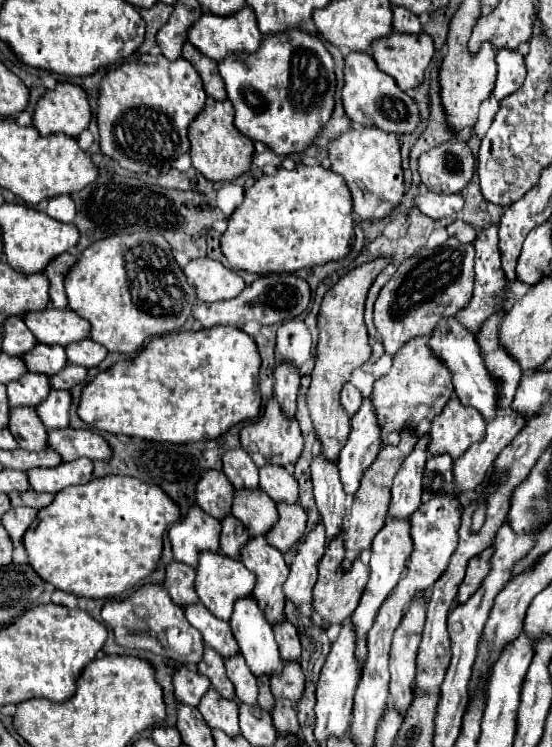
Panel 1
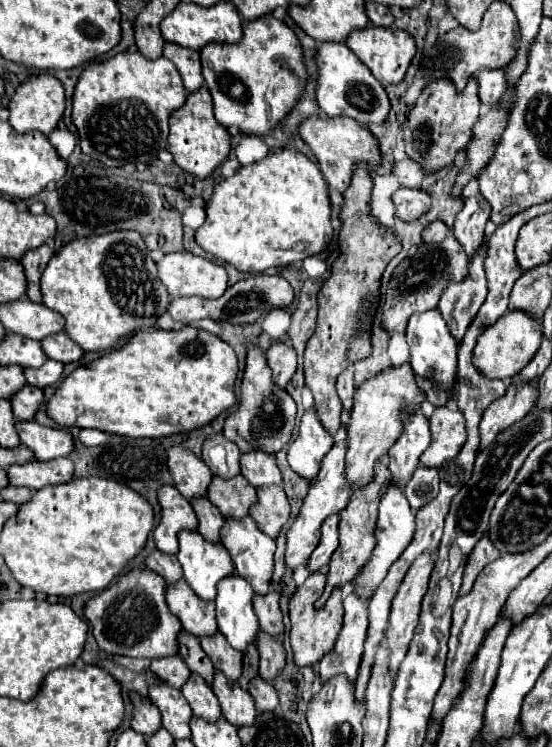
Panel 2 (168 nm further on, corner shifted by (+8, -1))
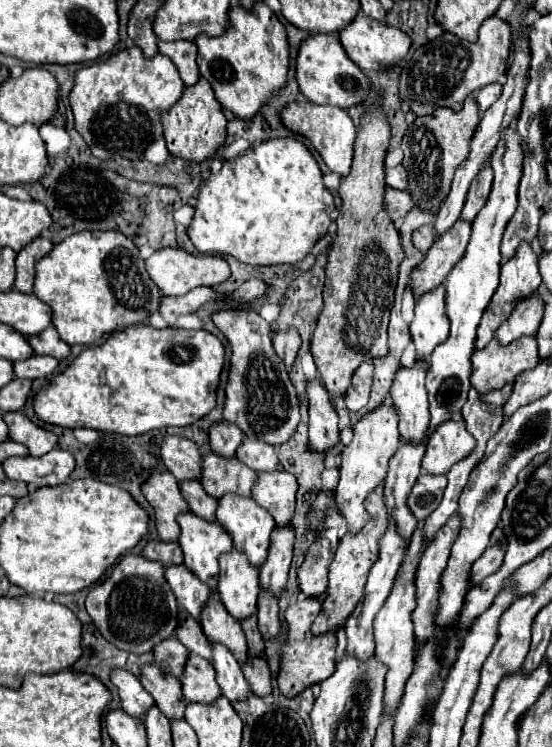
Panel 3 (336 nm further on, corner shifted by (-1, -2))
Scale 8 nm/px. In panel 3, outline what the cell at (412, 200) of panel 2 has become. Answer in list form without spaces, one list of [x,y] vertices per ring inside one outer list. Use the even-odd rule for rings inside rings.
[[[388,187],[384,193],[384,207],[386,207],[386,213],[390,215],[390,219],[394,221],[412,209],[412,199],[406,191],[398,191],[398,189]]]

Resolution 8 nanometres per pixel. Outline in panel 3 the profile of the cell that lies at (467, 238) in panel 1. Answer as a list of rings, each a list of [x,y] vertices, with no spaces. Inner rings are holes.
[[[422,225],[420,229],[416,229],[414,233],[412,233],[412,243],[414,243],[414,247],[418,249],[418,251],[422,251],[422,253],[426,253],[430,247],[432,247],[432,243],[434,243],[434,229],[432,229],[432,225]]]

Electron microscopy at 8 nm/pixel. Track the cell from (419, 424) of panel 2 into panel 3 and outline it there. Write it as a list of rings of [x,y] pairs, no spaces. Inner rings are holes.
[[[414,361],[412,367],[400,367],[394,375],[390,397],[392,407],[398,413],[398,427],[404,441],[420,443],[428,431],[430,413],[428,413],[428,395],[424,387],[424,377],[428,363]]]

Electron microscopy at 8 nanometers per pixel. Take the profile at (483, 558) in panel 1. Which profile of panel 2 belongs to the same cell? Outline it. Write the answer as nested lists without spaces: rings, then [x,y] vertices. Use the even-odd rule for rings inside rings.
[[[483,536],[473,548],[473,554],[469,554],[469,562],[465,564],[465,574],[463,574],[463,584],[459,594],[467,594],[473,588],[477,574],[481,574],[481,570],[489,562],[493,562],[493,558],[499,558],[499,550],[493,546],[493,542],[487,536]]]

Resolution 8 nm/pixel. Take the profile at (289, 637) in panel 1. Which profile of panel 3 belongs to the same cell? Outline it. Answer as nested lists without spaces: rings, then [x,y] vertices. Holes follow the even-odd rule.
[[[290,523],[284,527],[274,527],[268,559],[260,567],[262,589],[274,595],[282,593],[288,579],[290,563],[292,563],[292,549],[294,549],[294,527]]]

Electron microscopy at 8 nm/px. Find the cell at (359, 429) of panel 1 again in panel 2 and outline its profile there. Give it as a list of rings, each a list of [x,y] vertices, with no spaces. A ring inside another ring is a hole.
[[[341,440],[341,442],[335,442],[333,444],[333,448],[329,450],[329,454],[323,460],[323,466],[321,466],[321,472],[319,472],[317,480],[311,484],[309,494],[303,500],[303,506],[301,506],[299,516],[295,518],[293,526],[287,532],[285,564],[287,564],[289,570],[295,570],[299,566],[305,566],[307,568],[309,554],[313,554],[313,550],[317,548],[319,528],[321,528],[323,520],[327,516],[331,516],[331,514],[341,512],[347,506],[347,502],[349,502],[349,496],[353,492],[353,486],[349,486],[349,480],[345,478],[345,450],[347,450],[347,440]]]

